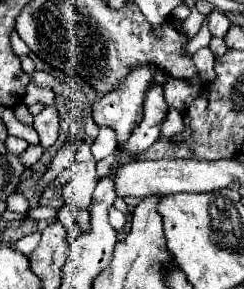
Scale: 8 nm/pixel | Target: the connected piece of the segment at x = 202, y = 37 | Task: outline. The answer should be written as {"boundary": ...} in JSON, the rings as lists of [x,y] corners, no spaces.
{"boundary":[[[207,17],[203,19],[203,25],[201,25],[201,31],[187,43],[187,51],[189,55],[193,55],[199,47],[207,47],[209,45],[209,39],[211,39],[211,33],[207,29]]]}

